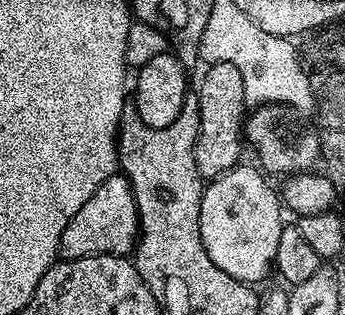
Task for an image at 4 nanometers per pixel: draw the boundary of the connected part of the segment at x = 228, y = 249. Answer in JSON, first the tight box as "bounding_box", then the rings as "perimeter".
{"bounding_box":[200,164,284,283],"perimeter":[[[246,164],[235,165],[203,188],[200,235],[208,259],[212,259],[220,271],[232,275],[237,281],[255,283],[275,268],[276,246],[280,244],[284,224],[284,206],[279,190],[265,181],[263,170]]]}

